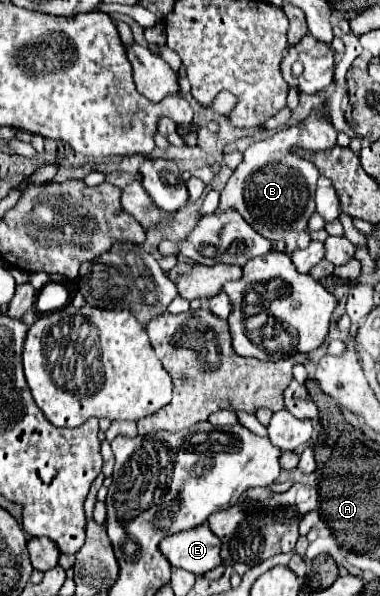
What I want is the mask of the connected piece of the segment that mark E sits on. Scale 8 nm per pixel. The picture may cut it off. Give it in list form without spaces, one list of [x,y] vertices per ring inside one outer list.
[[[207,523],[165,537],[159,543],[159,549],[169,559],[171,567],[179,567],[195,575],[203,575],[221,563],[221,541]]]

